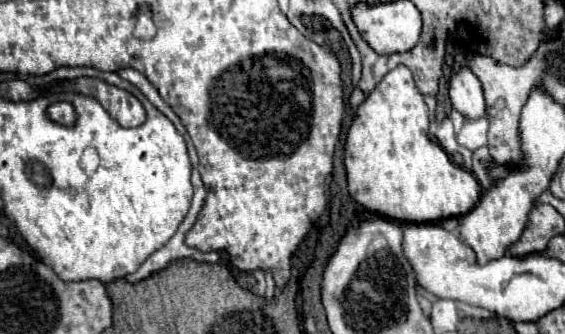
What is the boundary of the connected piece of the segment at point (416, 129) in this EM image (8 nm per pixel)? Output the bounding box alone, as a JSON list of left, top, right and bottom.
[345,66,481,222]

